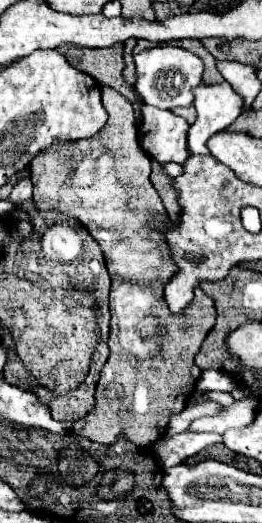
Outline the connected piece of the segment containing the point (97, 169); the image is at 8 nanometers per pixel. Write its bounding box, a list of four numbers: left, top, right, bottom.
[31,86,215,448]

